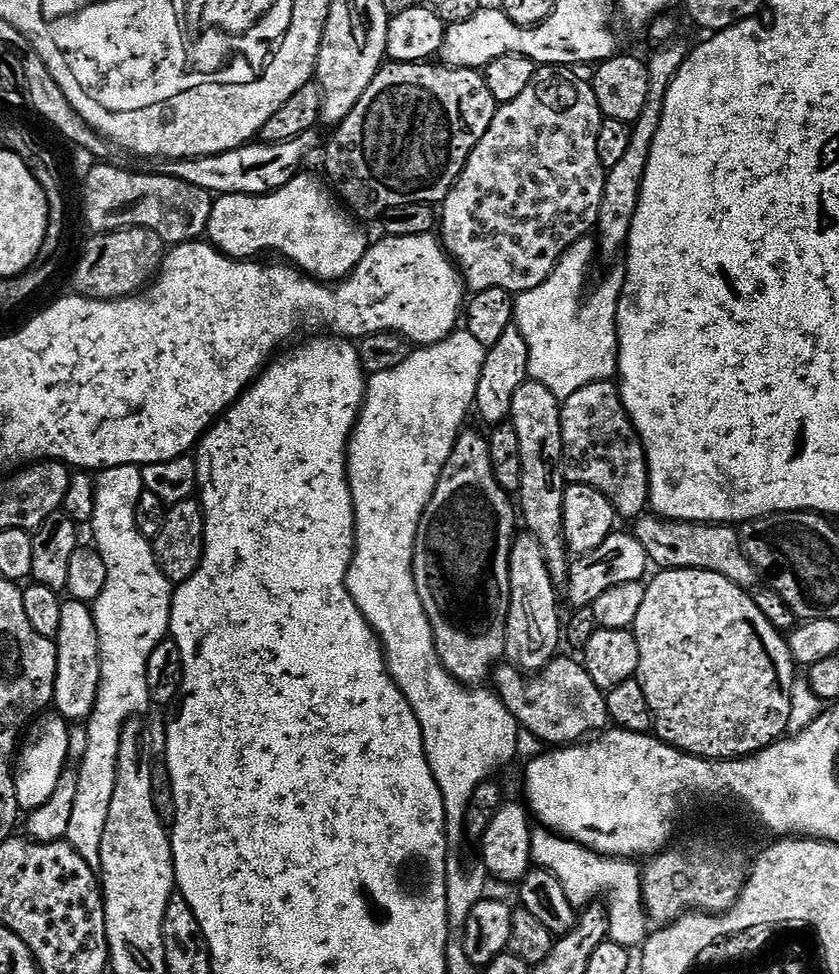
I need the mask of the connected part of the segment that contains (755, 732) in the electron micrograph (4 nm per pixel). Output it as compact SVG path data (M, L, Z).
M669 568L655 573L652 581L647 581L646 598L642 598L642 607L638 609L638 618L634 625L638 642L638 670L635 679L640 681L642 691L646 693L646 702L650 702L654 732L672 748L680 752L689 752L691 756L700 756L703 760L739 760L745 756L754 756L764 748L776 743L787 733L790 719L790 692L792 680L798 675L798 665L793 649L785 637L770 623L766 614L758 610L755 599L745 589L739 588L730 578L706 570L678 570Z

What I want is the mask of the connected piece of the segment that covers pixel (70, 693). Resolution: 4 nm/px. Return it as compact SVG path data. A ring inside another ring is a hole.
M65 599L62 603L62 618L58 626L56 645L56 685L52 695L55 707L85 708L96 706L100 689L100 639L92 608L83 600Z

